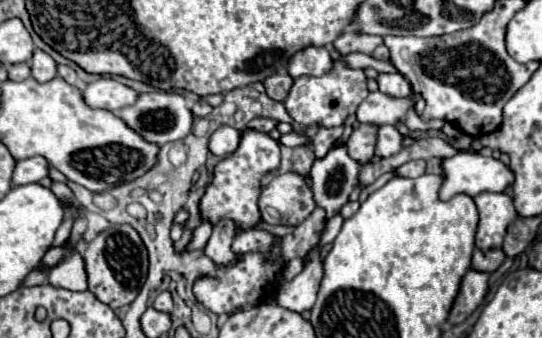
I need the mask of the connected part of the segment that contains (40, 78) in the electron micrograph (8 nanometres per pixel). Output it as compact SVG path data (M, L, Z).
M34 50L30 66L32 66L32 78L36 78L36 82L48 82L58 76L56 62L42 50Z

